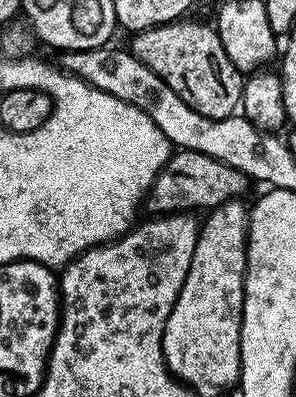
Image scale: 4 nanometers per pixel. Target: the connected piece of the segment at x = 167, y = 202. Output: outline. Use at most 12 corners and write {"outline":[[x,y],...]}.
{"outline":[[176,150],[155,174],[152,216],[243,197],[241,169]]}

